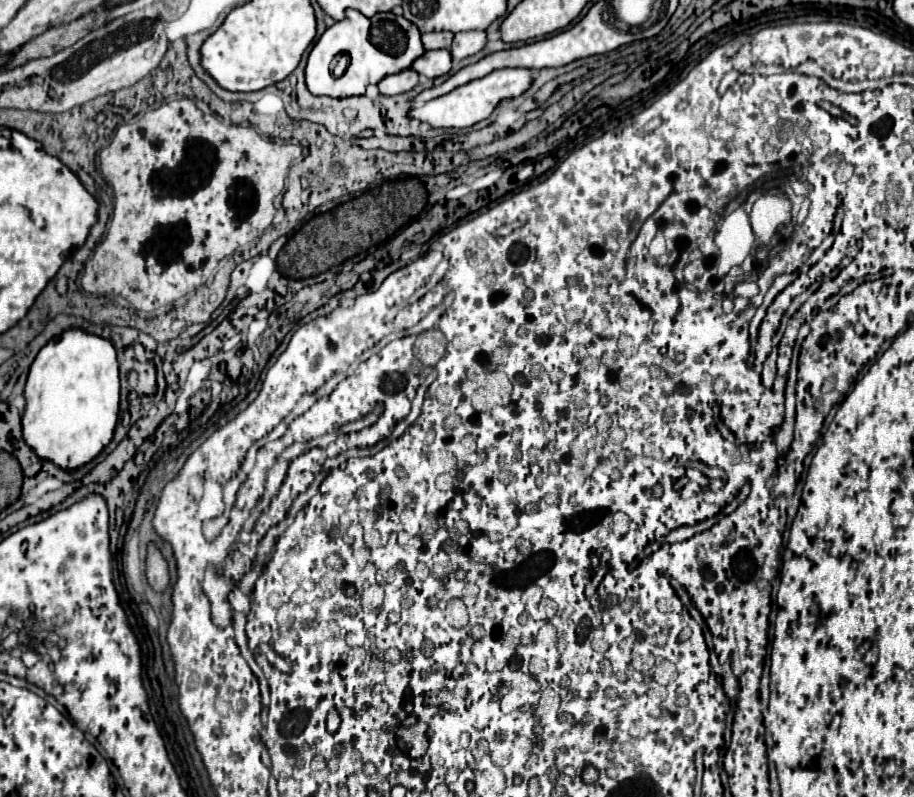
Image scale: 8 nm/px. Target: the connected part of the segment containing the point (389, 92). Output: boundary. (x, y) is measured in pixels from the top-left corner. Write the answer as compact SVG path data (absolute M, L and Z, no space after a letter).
M406 68L406 70L398 72L398 74L384 76L378 82L378 90L384 96L394 96L394 94L402 94L402 92L412 90L416 84L418 84L418 74L412 68Z

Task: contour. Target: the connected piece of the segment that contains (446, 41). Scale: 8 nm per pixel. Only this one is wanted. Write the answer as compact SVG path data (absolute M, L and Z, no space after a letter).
M430 32L430 34L422 34L422 46L424 46L424 50L450 48L452 36L454 36L452 32Z

